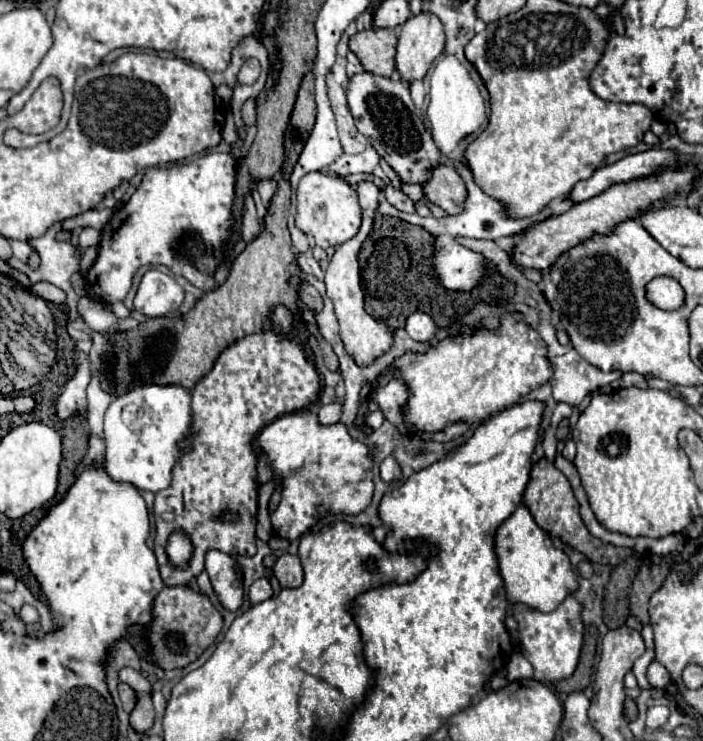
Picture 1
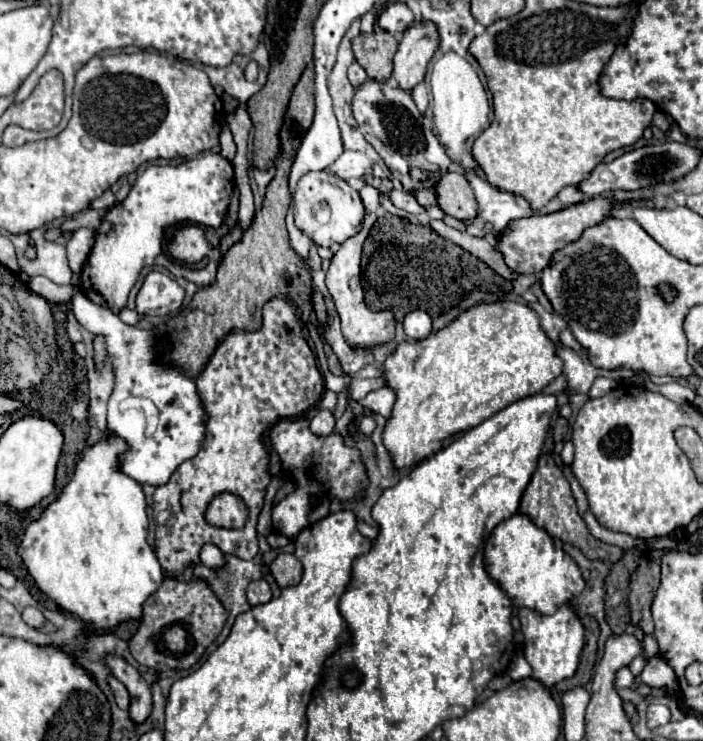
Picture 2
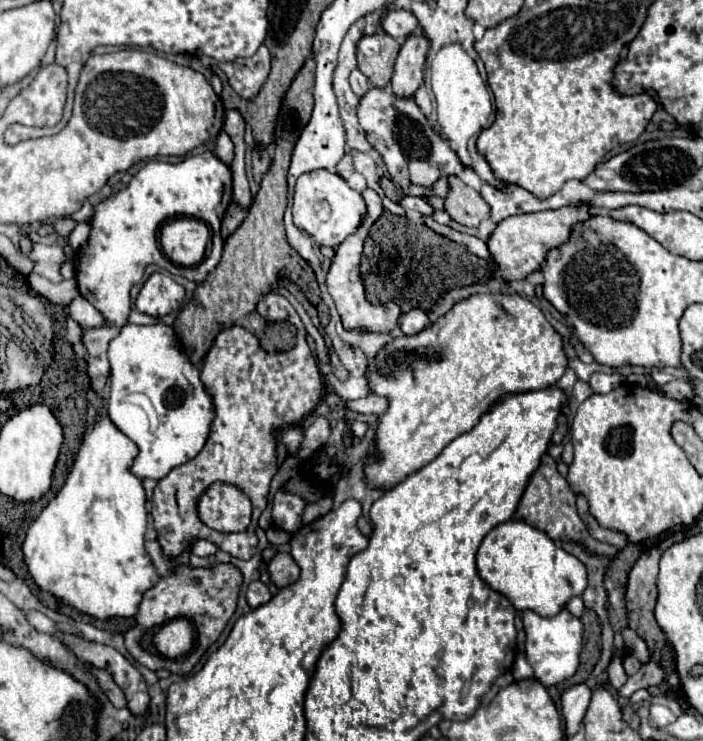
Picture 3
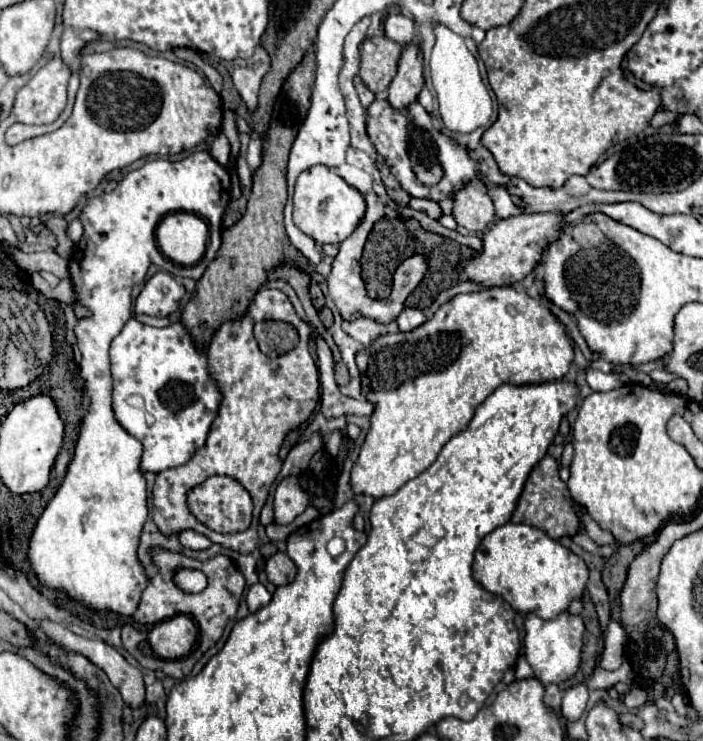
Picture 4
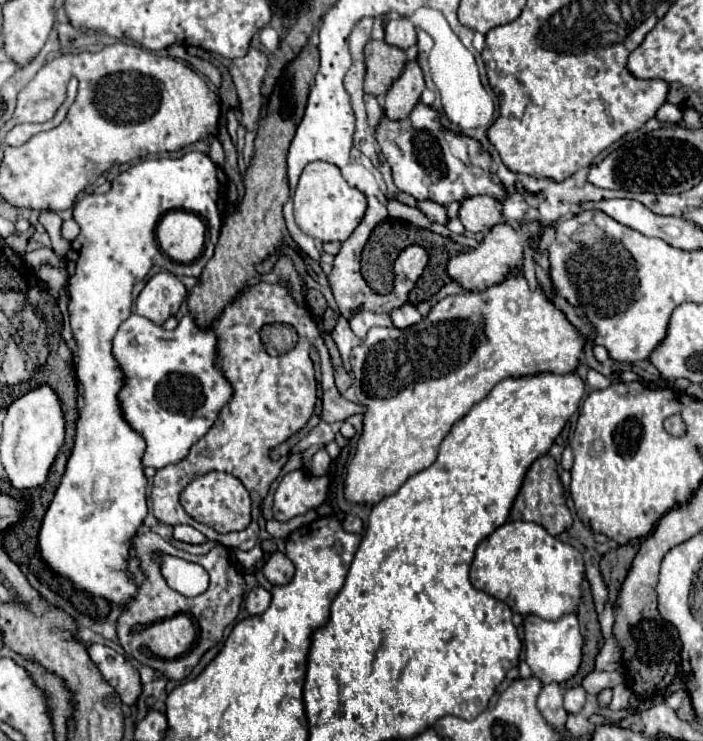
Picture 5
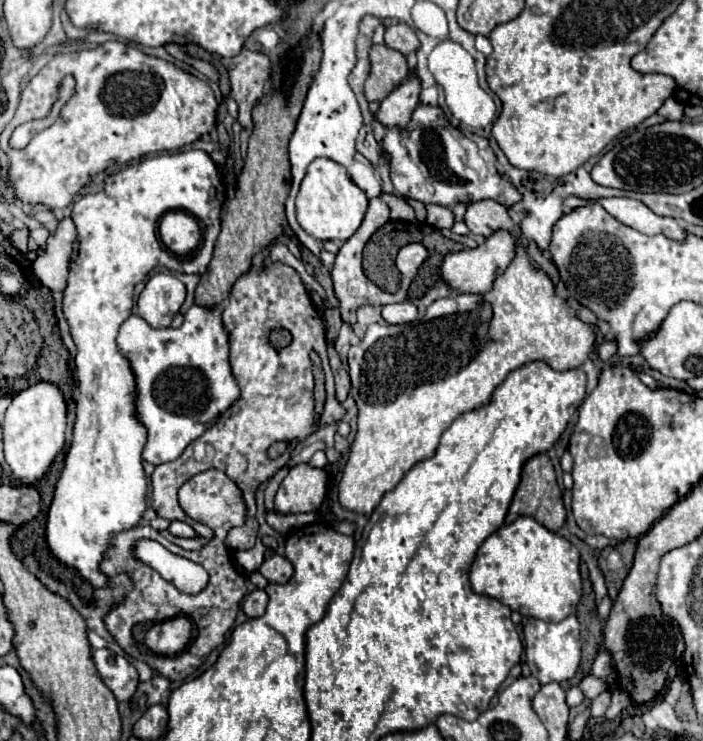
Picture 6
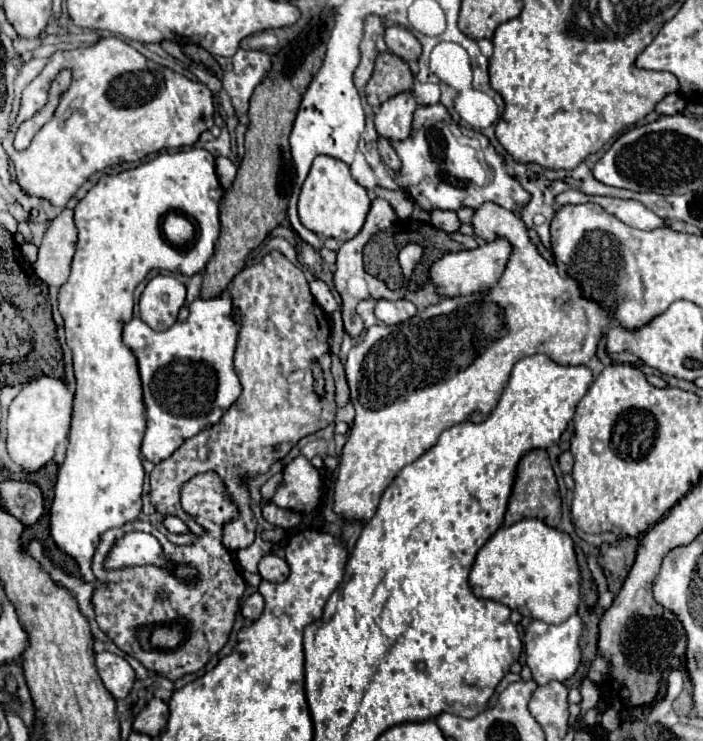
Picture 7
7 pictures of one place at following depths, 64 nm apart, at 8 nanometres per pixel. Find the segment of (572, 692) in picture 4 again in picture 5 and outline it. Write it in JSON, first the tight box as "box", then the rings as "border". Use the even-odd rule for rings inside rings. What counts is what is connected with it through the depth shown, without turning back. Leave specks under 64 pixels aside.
{"box":[564,686,586,712],"border":[[[574,686],[574,688],[566,690],[566,694],[564,694],[564,708],[568,712],[578,712],[584,706],[584,700],[586,700],[584,688],[582,686]]]}

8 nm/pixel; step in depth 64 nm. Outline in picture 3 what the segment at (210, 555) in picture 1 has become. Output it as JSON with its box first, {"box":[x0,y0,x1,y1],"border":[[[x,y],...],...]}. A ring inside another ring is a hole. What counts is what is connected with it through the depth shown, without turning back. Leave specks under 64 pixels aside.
{"box":[190,540,216,556],"border":[[[194,540],[190,544],[190,552],[194,552],[196,556],[210,556],[210,554],[216,552],[216,546],[208,540]]]}

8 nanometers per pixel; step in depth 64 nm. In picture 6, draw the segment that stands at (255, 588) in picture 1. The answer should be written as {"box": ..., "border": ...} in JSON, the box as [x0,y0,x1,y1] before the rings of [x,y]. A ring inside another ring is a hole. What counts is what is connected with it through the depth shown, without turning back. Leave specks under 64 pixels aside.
{"box":[242,590,268,618],"border":[[[254,590],[254,592],[250,592],[250,594],[244,598],[242,610],[244,610],[244,614],[246,614],[248,618],[258,618],[258,616],[264,614],[266,604],[268,604],[266,592],[264,592],[264,590]]]}

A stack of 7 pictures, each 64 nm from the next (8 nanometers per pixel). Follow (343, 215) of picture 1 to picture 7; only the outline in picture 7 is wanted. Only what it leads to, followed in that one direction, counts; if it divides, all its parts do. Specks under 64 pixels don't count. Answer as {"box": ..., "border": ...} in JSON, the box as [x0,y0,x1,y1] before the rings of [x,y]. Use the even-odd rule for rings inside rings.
{"box":[298,154,370,242],"border":[[[324,154],[316,156],[298,200],[300,222],[320,236],[346,242],[362,230],[368,210],[370,210],[370,196],[366,188],[352,178],[348,164]]]}

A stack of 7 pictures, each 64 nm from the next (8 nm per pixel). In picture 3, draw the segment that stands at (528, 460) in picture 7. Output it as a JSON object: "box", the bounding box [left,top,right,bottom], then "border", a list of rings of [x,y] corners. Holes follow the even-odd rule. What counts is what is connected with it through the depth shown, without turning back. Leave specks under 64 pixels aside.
{"box":[514,454,616,556],"border":[[[544,454],[542,456],[540,468],[532,474],[532,478],[530,478],[530,482],[528,482],[522,498],[520,498],[520,504],[518,504],[518,510],[516,510],[514,518],[516,520],[522,520],[526,524],[532,524],[534,528],[540,528],[552,540],[580,542],[580,544],[588,546],[598,556],[614,556],[616,554],[616,548],[614,546],[590,538],[584,522],[580,520],[580,516],[576,512],[576,494],[570,490],[566,478],[560,476],[560,472],[556,468],[556,462],[554,462],[554,458],[550,454]]]}

